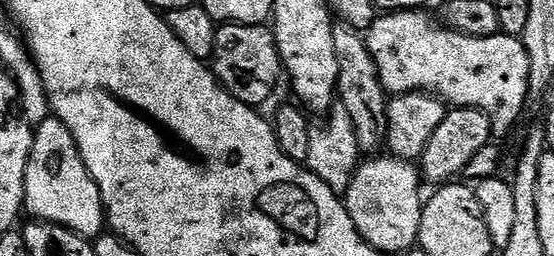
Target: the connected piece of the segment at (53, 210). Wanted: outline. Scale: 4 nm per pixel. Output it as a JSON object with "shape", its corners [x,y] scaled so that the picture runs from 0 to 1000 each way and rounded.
{"shape":[[[87,449],[61,508],[61,523],[63,539],[60,543],[56,602],[49,625],[45,715],[42,719],[45,730],[42,793],[47,828],[51,836],[56,828],[54,844],[61,859],[87,863],[97,879],[130,895],[134,910],[143,910],[148,926],[159,934],[181,922],[190,895],[190,836],[182,746],[175,730],[171,703],[161,684],[161,668],[143,602],[139,559],[132,543],[132,527],[125,527],[125,496],[117,496],[117,480],[110,480],[105,457]]]}

